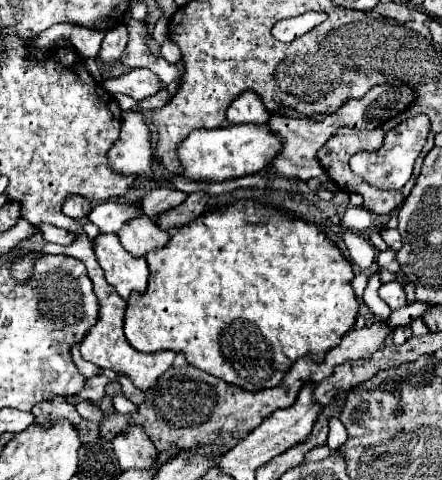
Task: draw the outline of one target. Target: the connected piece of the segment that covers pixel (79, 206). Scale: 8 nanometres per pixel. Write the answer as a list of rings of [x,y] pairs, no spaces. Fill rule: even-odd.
[[[69,197],[63,205],[63,213],[71,219],[83,219],[91,211],[91,203],[83,197]]]

